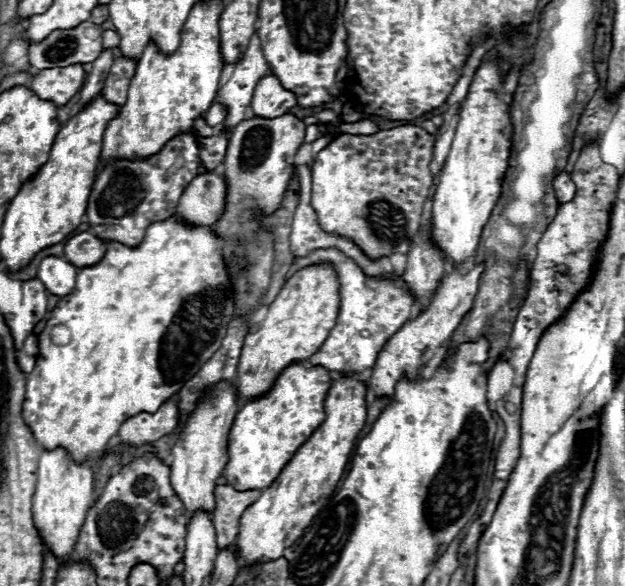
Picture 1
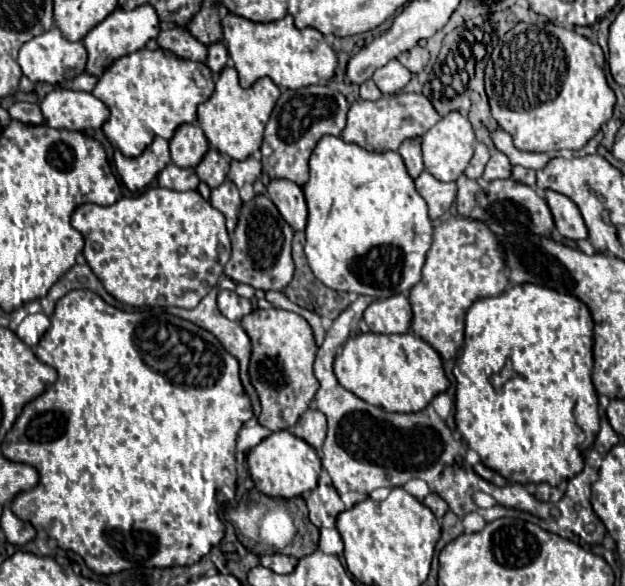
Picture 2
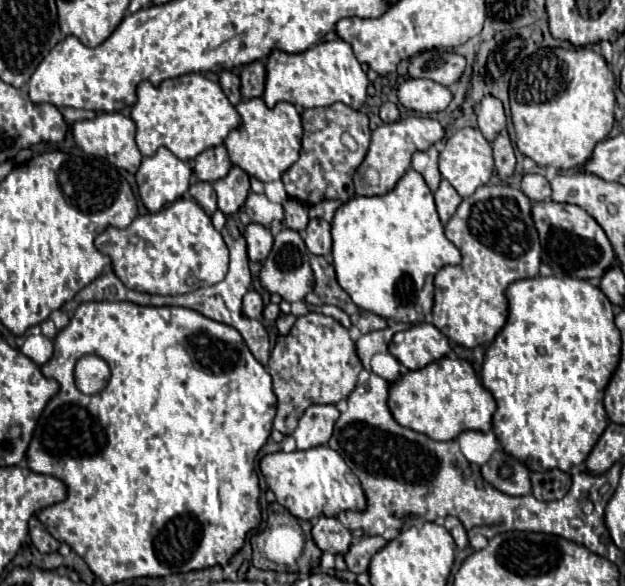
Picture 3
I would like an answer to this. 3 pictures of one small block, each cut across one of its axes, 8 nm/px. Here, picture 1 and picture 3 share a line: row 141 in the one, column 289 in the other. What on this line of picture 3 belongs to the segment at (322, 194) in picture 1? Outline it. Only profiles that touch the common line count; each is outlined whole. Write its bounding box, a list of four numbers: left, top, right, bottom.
[268,312,360,436]

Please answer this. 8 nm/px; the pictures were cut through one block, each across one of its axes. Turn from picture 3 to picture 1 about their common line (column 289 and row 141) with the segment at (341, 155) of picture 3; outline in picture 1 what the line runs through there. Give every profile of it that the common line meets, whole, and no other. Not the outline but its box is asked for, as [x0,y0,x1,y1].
[86,134,200,248]

